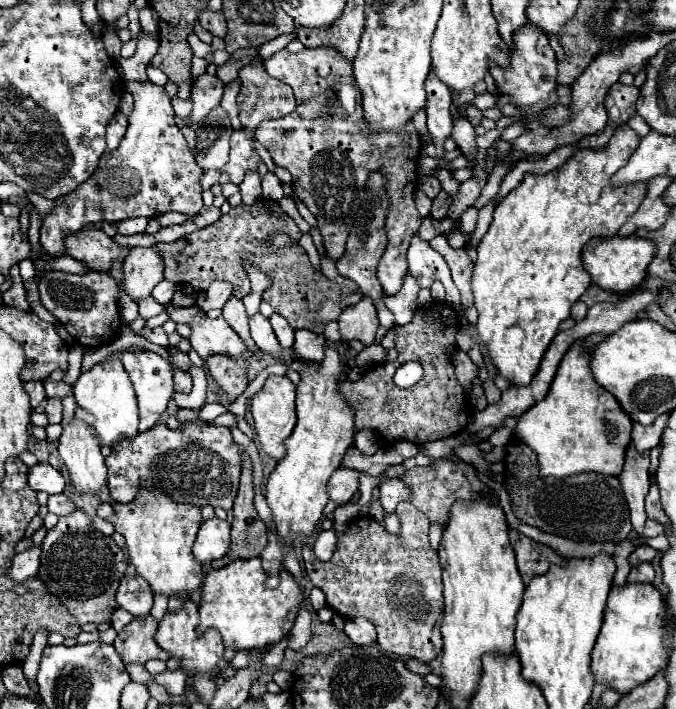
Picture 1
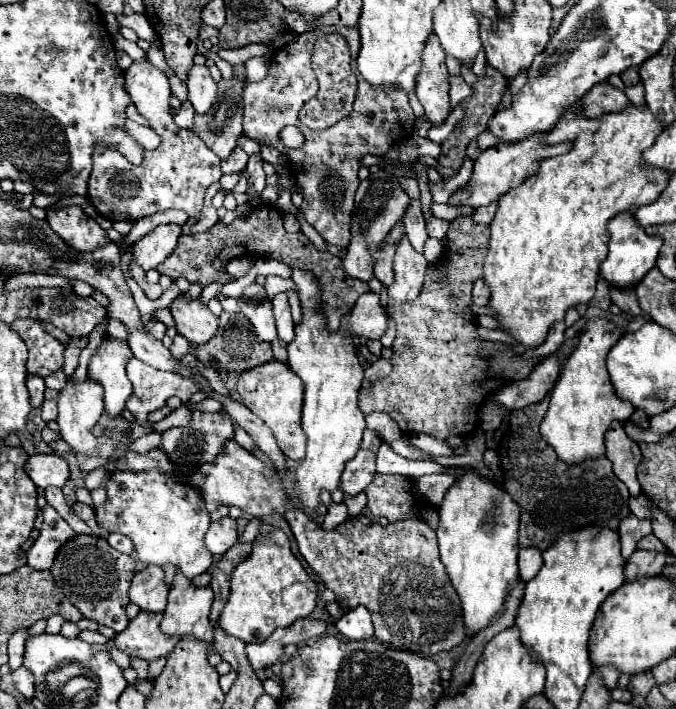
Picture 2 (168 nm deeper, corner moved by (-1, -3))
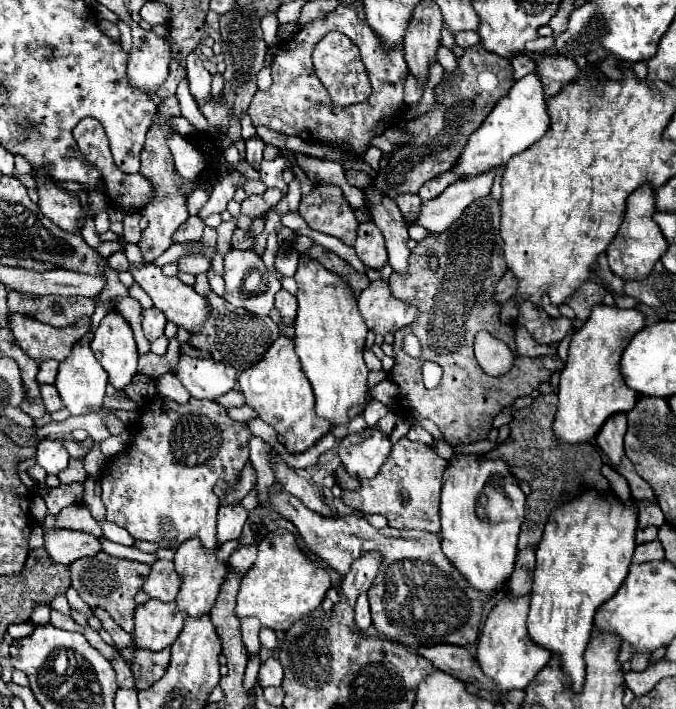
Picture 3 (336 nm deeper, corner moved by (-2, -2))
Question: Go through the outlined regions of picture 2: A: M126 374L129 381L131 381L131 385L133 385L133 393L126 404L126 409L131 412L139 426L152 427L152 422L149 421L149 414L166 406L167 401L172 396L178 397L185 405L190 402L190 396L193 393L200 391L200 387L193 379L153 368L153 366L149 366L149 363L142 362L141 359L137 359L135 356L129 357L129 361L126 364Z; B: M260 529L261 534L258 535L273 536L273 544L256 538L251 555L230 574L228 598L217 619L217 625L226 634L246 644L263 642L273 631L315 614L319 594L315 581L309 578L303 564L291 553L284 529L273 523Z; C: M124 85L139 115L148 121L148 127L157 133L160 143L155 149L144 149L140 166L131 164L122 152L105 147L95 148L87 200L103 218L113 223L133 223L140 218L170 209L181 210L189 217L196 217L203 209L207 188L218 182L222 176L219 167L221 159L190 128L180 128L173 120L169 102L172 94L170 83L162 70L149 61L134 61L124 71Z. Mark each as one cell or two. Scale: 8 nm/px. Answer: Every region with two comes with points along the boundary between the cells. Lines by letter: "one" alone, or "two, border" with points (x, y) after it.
A: one
B: one
C: one

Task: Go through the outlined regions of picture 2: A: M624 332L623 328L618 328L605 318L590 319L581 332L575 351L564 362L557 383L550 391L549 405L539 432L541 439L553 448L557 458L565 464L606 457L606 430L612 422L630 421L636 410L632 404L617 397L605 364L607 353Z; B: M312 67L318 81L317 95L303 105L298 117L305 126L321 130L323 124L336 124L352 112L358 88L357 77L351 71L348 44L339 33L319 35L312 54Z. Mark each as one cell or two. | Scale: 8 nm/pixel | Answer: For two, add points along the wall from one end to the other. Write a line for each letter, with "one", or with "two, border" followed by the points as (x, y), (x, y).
A: one
B: one

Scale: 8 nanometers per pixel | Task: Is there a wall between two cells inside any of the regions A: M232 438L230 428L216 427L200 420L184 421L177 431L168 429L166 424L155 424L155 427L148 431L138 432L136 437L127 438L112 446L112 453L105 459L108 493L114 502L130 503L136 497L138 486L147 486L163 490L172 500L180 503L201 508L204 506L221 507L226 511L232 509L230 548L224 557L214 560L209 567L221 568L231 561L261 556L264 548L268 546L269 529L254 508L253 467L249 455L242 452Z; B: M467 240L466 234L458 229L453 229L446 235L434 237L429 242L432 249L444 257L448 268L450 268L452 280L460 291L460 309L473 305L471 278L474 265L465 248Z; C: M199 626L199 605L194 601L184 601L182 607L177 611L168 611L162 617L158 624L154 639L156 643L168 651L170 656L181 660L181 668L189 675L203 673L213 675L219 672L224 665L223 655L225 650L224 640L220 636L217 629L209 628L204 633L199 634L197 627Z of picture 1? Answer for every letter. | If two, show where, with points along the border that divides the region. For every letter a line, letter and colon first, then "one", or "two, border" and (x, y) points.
A: two, border (242, 452), (238, 487), (231, 506), (232, 508)
B: two, border (446, 235), (447, 242), (453, 248), (464, 248)
C: one

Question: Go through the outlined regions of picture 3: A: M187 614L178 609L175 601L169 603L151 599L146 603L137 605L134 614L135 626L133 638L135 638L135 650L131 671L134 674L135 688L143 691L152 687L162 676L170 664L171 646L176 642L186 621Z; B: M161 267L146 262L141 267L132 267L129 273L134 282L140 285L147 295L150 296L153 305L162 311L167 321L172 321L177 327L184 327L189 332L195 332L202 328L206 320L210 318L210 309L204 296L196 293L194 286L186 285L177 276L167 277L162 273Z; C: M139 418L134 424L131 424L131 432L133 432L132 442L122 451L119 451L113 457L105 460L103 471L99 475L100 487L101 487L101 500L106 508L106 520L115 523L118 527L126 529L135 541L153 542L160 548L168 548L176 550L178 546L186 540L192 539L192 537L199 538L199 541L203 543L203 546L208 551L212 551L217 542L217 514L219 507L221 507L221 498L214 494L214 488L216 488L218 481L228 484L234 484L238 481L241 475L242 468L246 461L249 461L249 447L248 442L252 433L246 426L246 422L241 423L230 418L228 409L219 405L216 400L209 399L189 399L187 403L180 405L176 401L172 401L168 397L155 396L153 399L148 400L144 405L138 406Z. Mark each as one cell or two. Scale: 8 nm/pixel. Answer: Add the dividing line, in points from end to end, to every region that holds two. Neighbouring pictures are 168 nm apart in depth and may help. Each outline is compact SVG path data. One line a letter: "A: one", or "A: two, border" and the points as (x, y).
A: two, border (170, 646), (165, 646), (159, 650), (142, 647), (135, 648)
B: one
C: one

